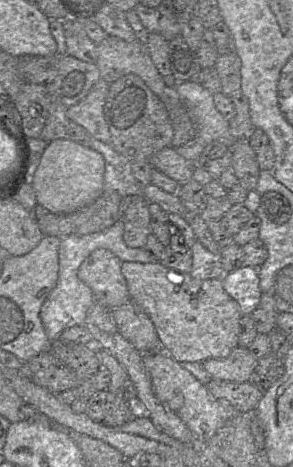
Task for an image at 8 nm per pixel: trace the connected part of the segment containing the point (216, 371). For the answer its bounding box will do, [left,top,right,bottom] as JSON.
[202,346,257,382]

